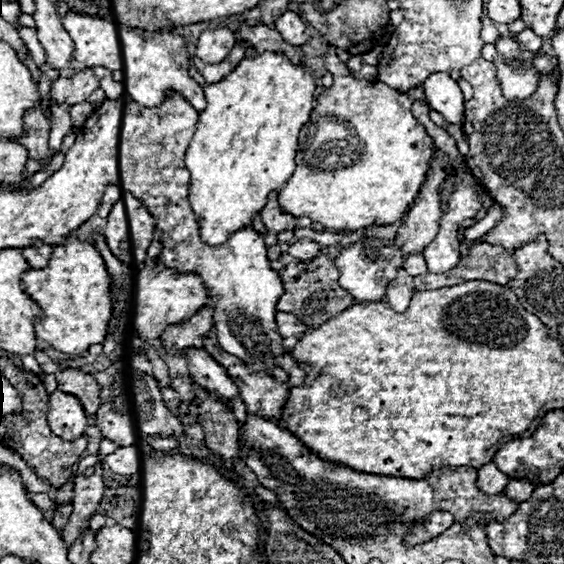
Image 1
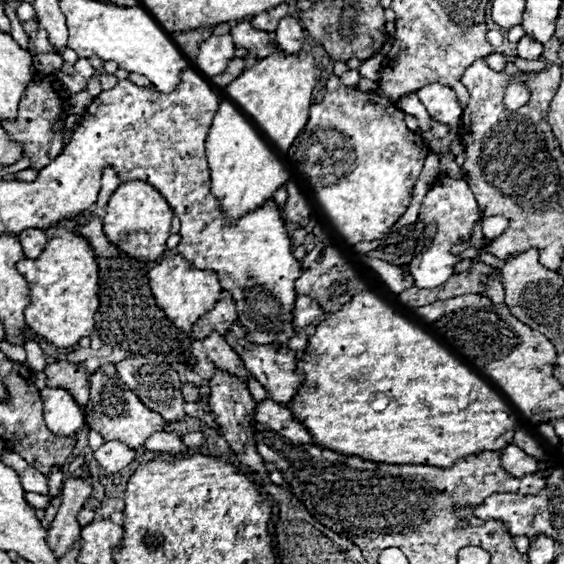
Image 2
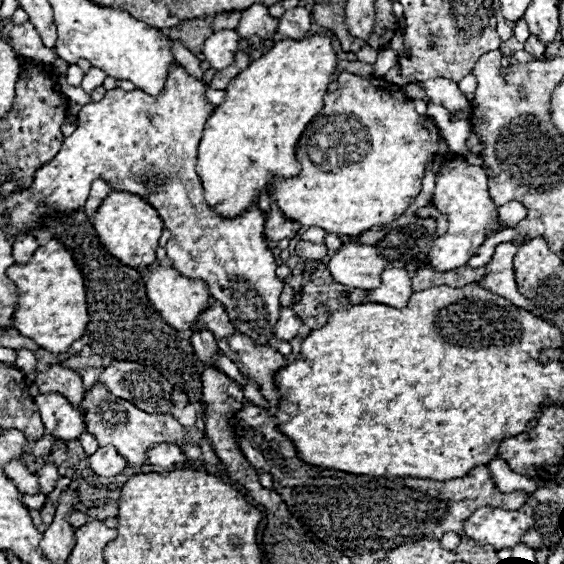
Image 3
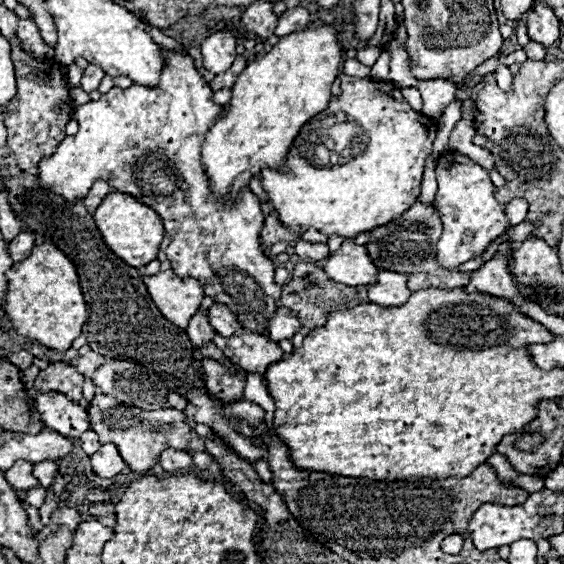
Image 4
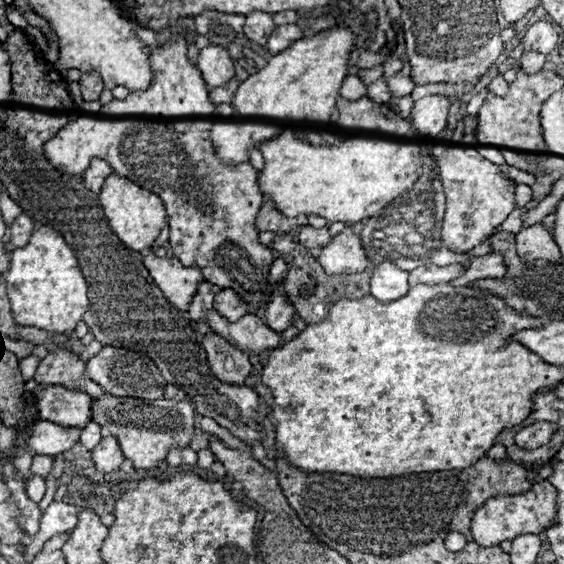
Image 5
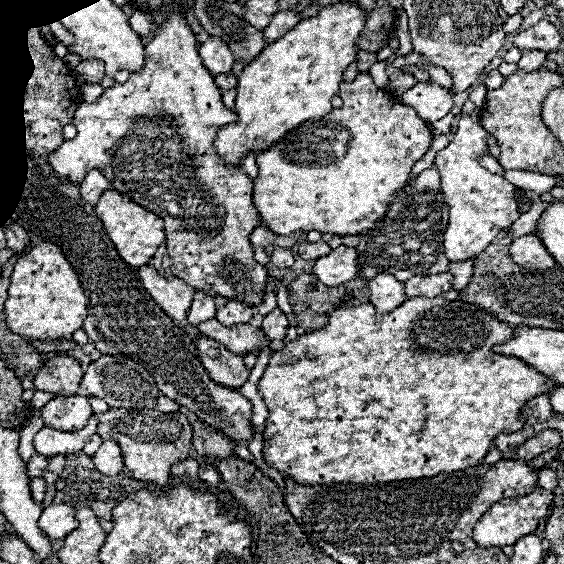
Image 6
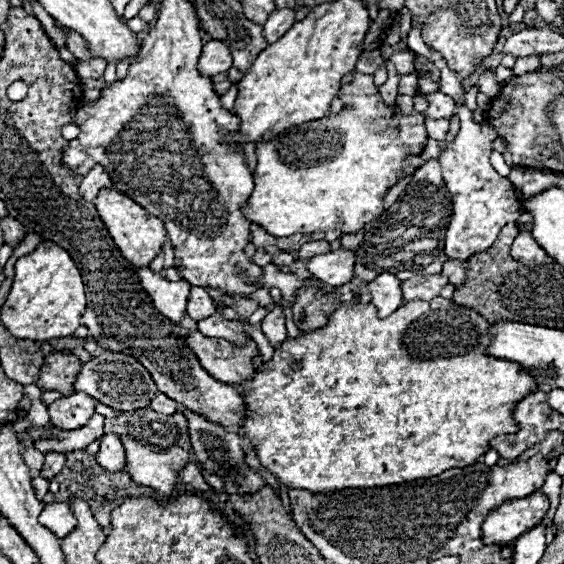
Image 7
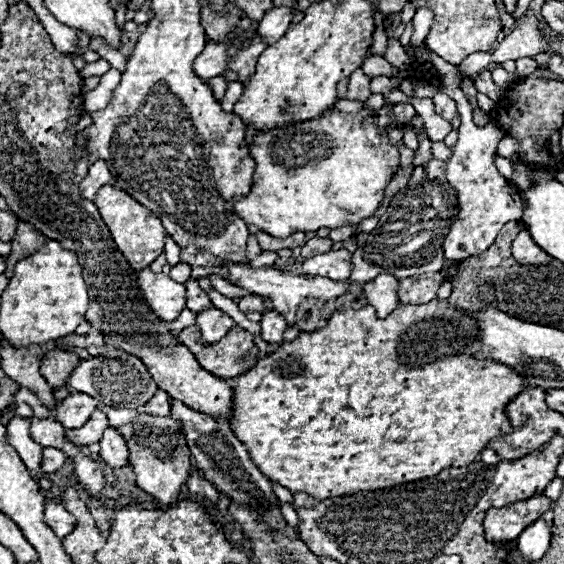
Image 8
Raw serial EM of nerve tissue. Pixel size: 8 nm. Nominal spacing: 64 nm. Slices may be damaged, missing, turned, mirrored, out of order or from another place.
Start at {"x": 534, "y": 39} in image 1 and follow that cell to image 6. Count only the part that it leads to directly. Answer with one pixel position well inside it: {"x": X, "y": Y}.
{"x": 532, "y": 60}

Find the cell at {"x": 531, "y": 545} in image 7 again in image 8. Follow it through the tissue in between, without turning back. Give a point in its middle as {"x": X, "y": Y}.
{"x": 533, "y": 544}

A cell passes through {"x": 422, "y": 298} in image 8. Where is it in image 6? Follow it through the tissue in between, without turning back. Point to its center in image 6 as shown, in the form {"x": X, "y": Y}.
{"x": 423, "y": 285}

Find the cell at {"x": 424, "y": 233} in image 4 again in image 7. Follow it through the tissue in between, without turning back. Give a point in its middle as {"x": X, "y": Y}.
{"x": 392, "y": 246}

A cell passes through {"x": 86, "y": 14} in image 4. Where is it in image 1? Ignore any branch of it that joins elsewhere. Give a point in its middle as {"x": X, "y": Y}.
{"x": 151, "y": 66}

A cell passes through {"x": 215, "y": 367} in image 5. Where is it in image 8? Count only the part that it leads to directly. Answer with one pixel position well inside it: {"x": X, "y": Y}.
{"x": 232, "y": 360}

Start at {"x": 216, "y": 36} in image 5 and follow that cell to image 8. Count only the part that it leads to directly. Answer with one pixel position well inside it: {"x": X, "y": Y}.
{"x": 223, "y": 21}

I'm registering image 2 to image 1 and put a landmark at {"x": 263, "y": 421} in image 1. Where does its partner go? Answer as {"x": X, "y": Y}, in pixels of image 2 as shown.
{"x": 282, "y": 411}

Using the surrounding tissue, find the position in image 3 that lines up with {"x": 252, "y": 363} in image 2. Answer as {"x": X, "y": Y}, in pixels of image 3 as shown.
{"x": 245, "y": 370}

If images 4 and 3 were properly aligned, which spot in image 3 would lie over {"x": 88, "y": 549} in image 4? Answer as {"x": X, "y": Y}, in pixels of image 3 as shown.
{"x": 88, "y": 549}

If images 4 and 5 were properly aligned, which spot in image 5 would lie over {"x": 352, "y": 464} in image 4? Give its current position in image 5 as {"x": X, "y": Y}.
{"x": 353, "y": 459}

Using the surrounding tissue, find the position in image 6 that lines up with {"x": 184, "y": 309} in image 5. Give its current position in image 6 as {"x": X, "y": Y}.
{"x": 182, "y": 323}

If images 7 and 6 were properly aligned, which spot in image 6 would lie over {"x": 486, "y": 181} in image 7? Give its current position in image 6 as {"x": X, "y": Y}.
{"x": 486, "y": 181}

